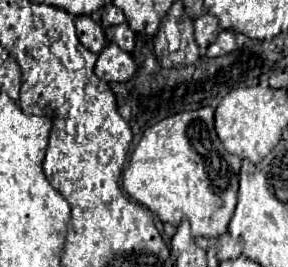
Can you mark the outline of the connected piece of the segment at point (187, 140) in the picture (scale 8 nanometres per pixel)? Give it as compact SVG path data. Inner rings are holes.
M205 106L191 112L179 112L175 116L169 116L153 124L151 128L145 130L143 138L139 140L137 148L131 154L127 170L123 172L123 188L127 188L127 194L133 200L147 206L151 212L155 212L161 222L179 226L181 218L187 218L191 222L191 234L195 238L197 236L217 238L225 234L231 222L231 216L235 212L235 204L237 204L241 158L235 154L229 154L223 148L215 132L213 114L215 110L211 106Z

